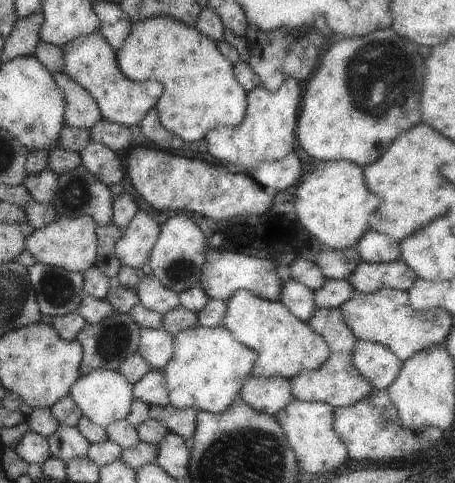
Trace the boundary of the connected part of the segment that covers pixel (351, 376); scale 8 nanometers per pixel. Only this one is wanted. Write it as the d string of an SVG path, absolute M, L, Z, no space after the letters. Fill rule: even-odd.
M317 308L313 318L308 321L314 332L320 333L329 343L332 354L326 364L314 370L300 371L290 380L293 387L293 395L298 400L316 401L335 407L347 407L357 403L368 396L373 390L373 385L358 372L353 363L353 350L357 344L356 334L345 323L345 317L340 308Z

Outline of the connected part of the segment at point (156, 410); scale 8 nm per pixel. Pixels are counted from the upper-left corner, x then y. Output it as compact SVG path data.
M149 405L149 418L163 424L168 432L178 433L190 440L195 433L197 408L177 409L172 405Z

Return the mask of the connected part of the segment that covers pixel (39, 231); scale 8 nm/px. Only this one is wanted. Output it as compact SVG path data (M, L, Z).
M88 215L74 218L58 217L49 225L34 229L24 239L25 249L38 263L84 274L97 260L97 221Z

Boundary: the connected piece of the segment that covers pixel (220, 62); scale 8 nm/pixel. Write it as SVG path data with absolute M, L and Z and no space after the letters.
M161 16L136 21L122 48L117 50L117 63L121 71L133 81L157 80L164 85L161 98L155 104L160 124L182 140L198 142L211 128L235 127L245 119L248 110L248 91L232 74L233 63L220 51L217 43L195 26L187 25L174 17Z

